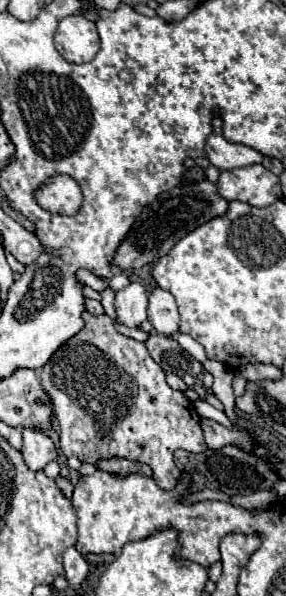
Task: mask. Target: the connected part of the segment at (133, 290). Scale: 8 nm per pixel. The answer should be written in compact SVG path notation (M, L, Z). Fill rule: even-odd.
M131 282L127 288L115 292L117 320L129 328L137 328L147 320L147 292L139 282Z

